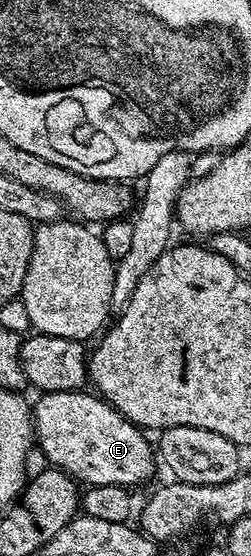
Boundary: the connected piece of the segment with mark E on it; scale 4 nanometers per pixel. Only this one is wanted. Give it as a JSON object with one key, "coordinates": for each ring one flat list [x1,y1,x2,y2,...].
{"coordinates":[[79,390,77,392,44,392,41,393,33,401,32,404,32,415,34,417,34,435,36,437,37,447,42,447,42,452,47,456,49,463,55,468,60,468,62,471,67,472,70,476,74,477,75,481,81,482,83,485,89,486,91,484,99,484,100,486,116,486,117,484,124,484,127,486,135,486,142,479,150,476,154,472,154,464,156,468,156,452,150,444,146,441,147,433,143,429,139,428,138,425,133,424,131,420,127,420,125,416,122,416,117,412,111,404,107,404,101,396,97,394,91,394,89,396,86,390]]}

